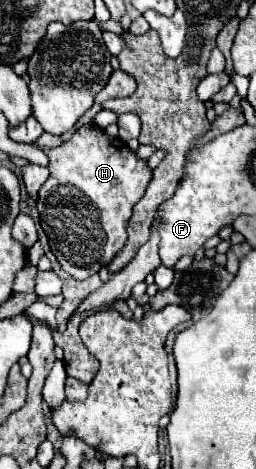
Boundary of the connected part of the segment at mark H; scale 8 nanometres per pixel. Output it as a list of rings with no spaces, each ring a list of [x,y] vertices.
[[[92,124],[78,128],[74,136],[62,146],[42,148],[42,152],[50,160],[50,176],[38,194],[40,224],[50,240],[50,250],[54,252],[62,270],[74,276],[76,280],[90,278],[102,266],[108,266],[112,258],[126,246],[126,230],[128,220],[132,216],[132,208],[144,196],[146,186],[152,178],[152,170],[146,166],[144,160],[136,158],[136,154],[120,138],[110,138],[104,130]]]

